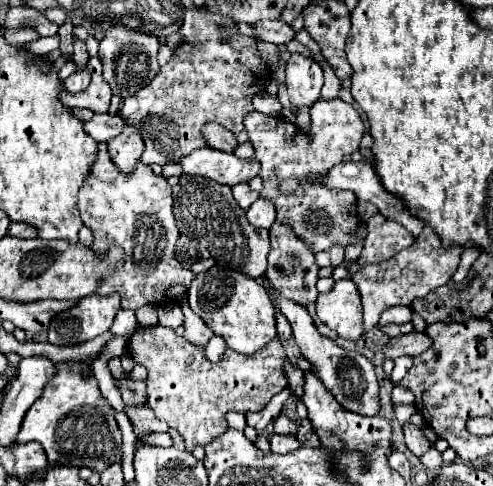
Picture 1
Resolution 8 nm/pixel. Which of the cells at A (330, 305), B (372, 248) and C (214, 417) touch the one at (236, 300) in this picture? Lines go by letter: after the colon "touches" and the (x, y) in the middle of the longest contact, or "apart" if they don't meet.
A: apart
B: apart
C: touches (254, 351)

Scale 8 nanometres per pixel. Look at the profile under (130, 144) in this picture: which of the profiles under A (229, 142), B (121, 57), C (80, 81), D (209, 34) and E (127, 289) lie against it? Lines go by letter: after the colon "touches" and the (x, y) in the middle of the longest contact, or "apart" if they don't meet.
A: apart
B: apart
C: apart
D: touches (140, 136)
E: touches (115, 166)

